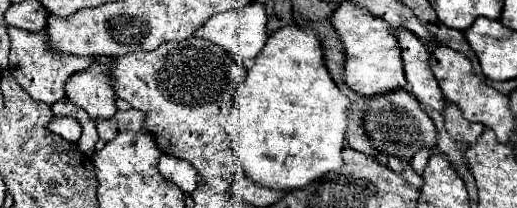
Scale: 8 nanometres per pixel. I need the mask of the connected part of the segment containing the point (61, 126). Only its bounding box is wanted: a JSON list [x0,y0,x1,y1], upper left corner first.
[49,117,82,143]

